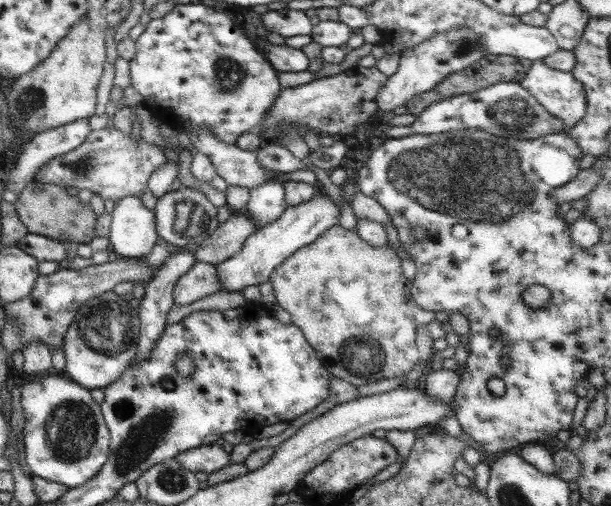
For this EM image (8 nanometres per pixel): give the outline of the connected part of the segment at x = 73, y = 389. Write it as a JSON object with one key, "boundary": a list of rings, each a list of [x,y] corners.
{"boundary":[[[63,374],[39,375],[19,389],[20,405],[24,415],[23,455],[31,475],[61,483],[68,489],[87,483],[87,480],[93,478],[101,469],[109,453],[109,432],[100,412],[100,404],[91,399],[89,390],[80,387]]]}

